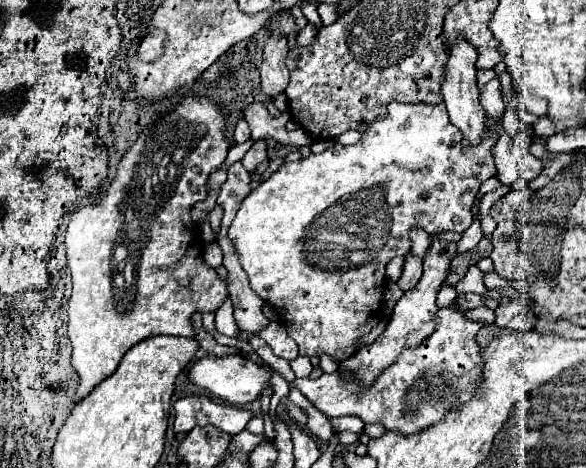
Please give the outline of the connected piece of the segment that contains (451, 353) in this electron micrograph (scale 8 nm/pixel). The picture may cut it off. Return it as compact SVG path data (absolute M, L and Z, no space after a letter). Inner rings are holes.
M439 309L435 317L435 333L423 341L423 345L417 345L415 349L405 349L397 359L395 365L389 365L379 373L379 377L365 387L361 381L349 377L347 373L323 373L315 381L305 377L305 379L295 379L295 387L325 415L329 417L339 417L339 415L357 415L365 423L381 423L385 429L399 429L405 435L417 433L421 429L427 429L429 425L435 425L445 417L447 411L451 411L457 405L467 403L475 391L473 385L481 373L481 347L475 343L477 331L483 327L481 321L471 321L467 319L461 311L455 309Z

